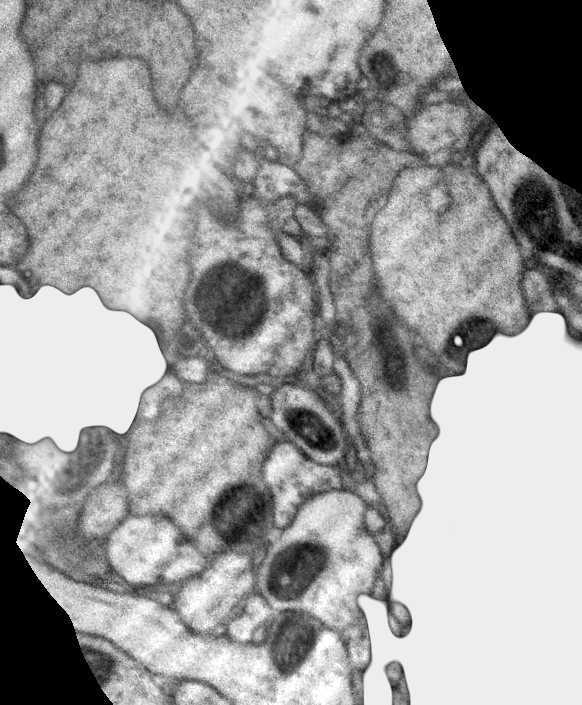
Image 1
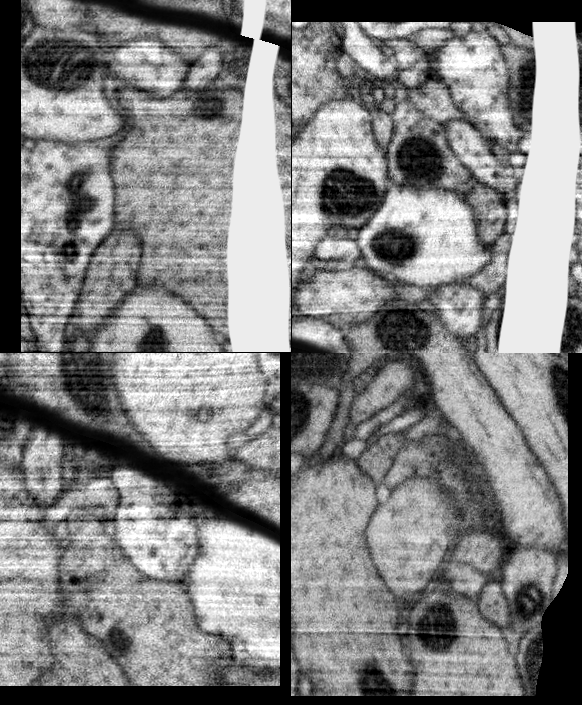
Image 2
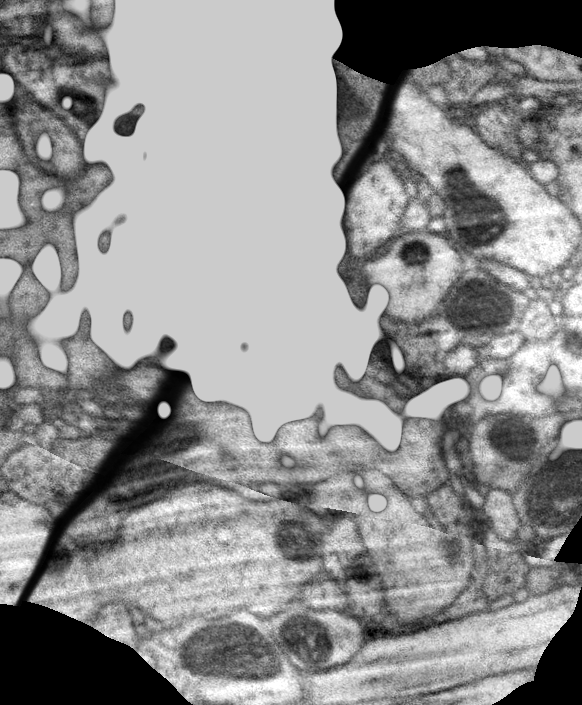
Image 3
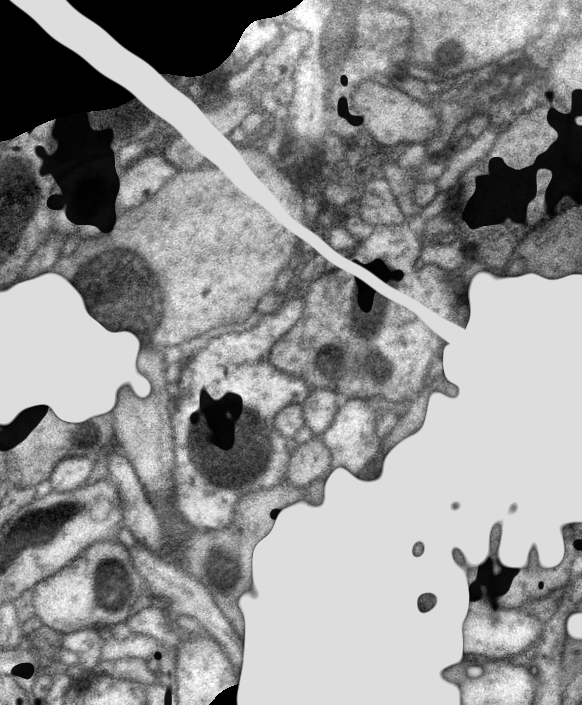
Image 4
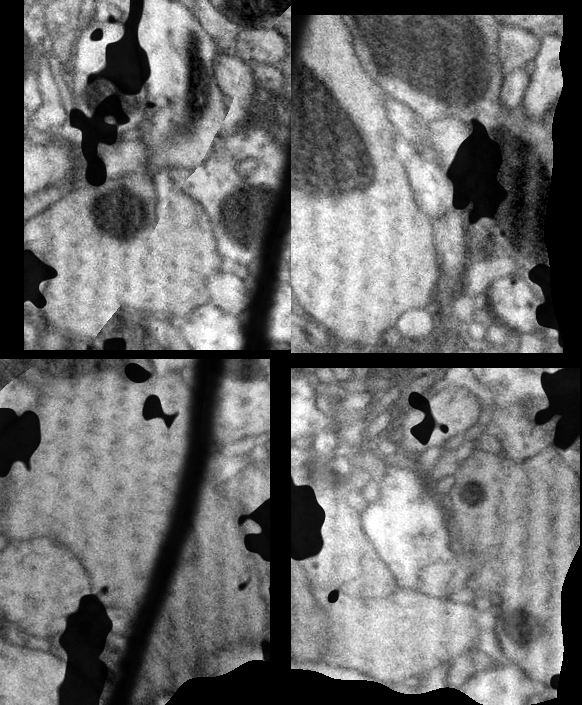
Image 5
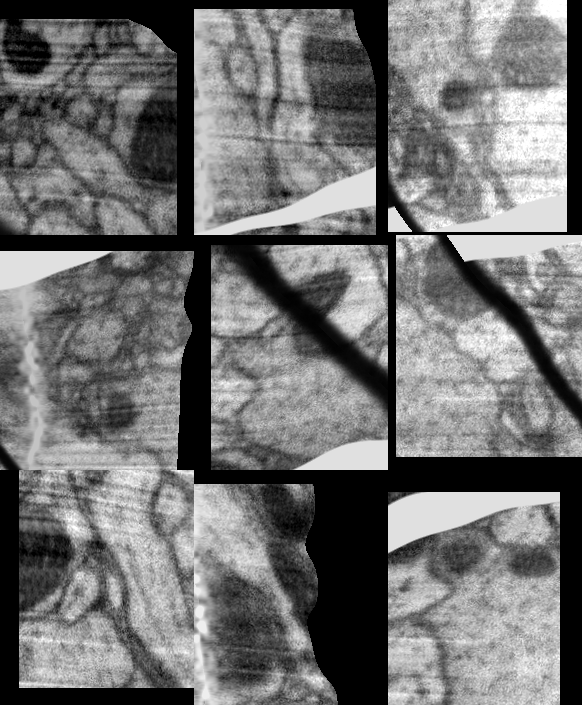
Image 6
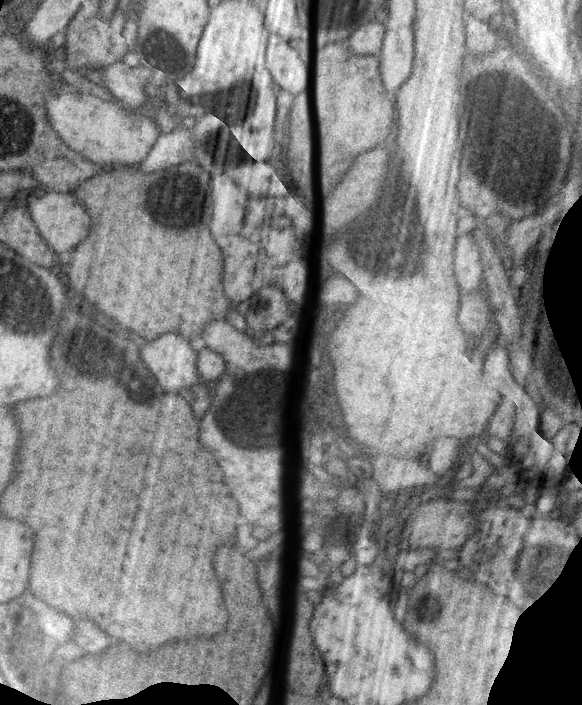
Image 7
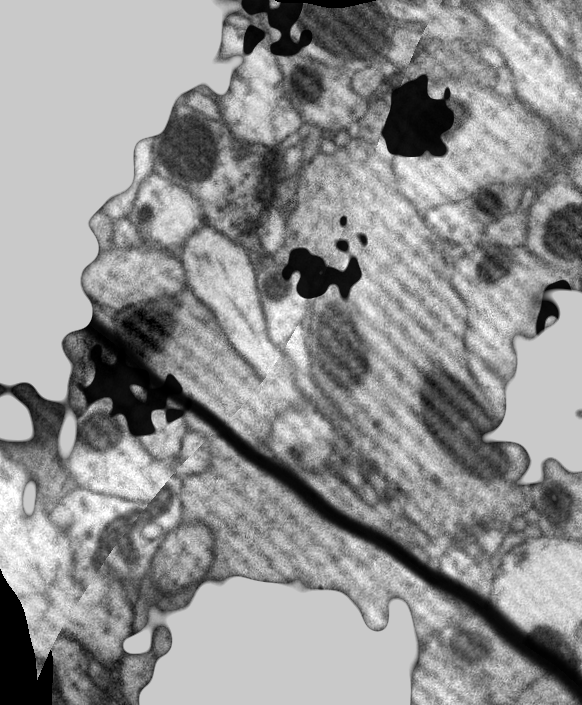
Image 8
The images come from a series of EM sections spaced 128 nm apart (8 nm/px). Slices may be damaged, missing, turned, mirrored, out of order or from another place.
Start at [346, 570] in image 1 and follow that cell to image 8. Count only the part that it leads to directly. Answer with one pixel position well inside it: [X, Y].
[166, 214]

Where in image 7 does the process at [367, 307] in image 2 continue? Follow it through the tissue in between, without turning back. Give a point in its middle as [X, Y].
[105, 134]

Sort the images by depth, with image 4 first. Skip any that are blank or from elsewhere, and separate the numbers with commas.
4, 5, 7, 6, 1, 2, 3, 8

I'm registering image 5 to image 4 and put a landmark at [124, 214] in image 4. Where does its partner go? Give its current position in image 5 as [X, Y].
[402, 178]

